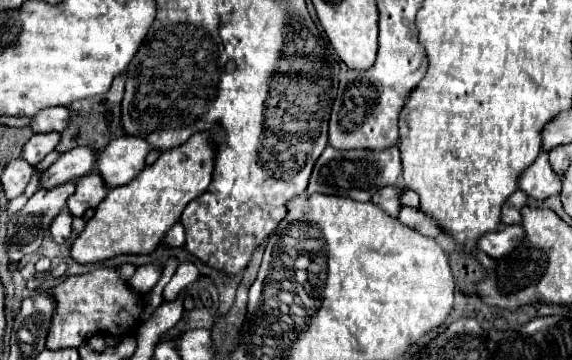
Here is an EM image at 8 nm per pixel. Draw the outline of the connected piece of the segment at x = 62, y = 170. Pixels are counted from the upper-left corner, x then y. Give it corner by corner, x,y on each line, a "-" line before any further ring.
75,147
63,153
41,177
41,185
51,189
67,181
75,181
85,173
93,171
93,163
97,163
99,151
91,147

